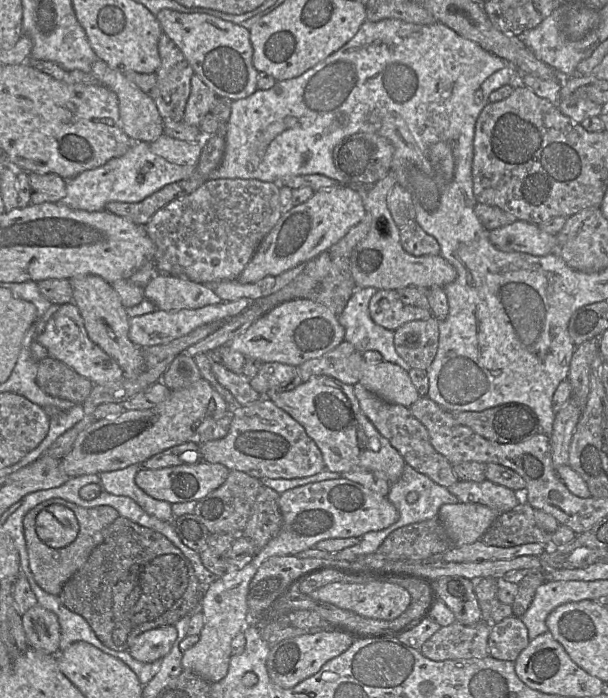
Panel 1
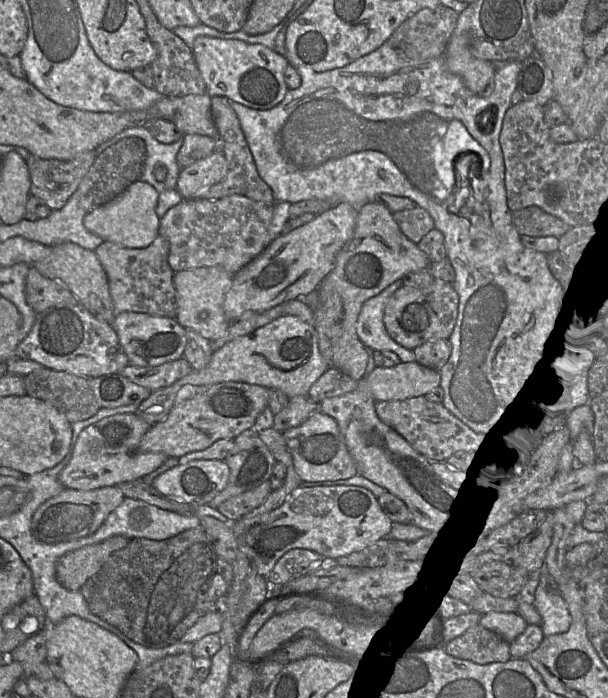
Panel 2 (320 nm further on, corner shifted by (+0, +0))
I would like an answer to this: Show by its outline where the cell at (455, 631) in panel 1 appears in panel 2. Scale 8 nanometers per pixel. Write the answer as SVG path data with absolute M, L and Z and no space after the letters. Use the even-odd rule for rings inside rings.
M480 624L468 628L462 635L450 640L445 651L450 656L477 664L506 662L512 658L509 642Z

